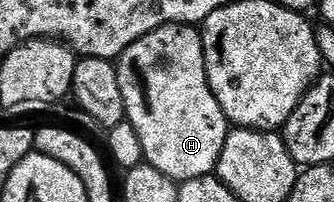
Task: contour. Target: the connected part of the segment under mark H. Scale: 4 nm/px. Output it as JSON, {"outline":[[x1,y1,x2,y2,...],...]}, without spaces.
{"outline":[[169,23,159,27,153,33,133,41,133,45,129,45,129,49,119,56,117,66,121,97,125,97,126,122,131,123,133,129,137,129,137,137,141,137,144,160,180,185,211,175,218,168,221,149,225,149,229,124,207,80,200,28,185,23]]}

